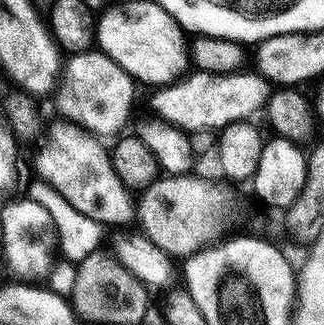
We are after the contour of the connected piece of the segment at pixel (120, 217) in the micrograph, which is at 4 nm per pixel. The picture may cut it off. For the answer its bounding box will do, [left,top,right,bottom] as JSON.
[35,123,137,224]

